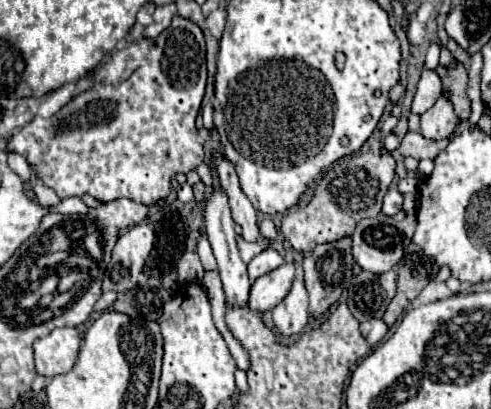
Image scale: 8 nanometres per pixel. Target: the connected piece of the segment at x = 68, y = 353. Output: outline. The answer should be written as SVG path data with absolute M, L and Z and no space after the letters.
M56 328L48 336L34 342L36 372L52 378L70 372L78 360L82 338L76 328Z

